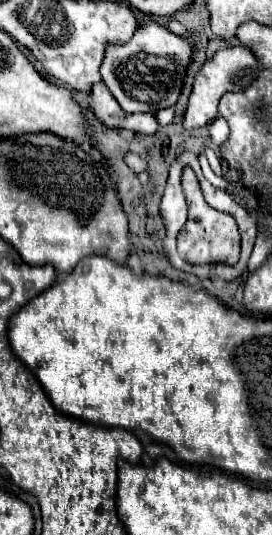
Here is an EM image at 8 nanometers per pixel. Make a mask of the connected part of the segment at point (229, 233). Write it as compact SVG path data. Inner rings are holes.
M191 168L184 170L182 188L188 198L190 218L178 236L178 252L188 264L236 264L240 256L240 234L236 220L230 214L218 212L204 202L204 196L196 184L196 176Z

